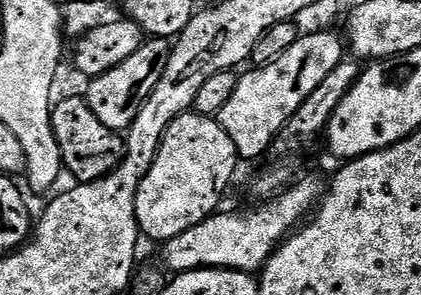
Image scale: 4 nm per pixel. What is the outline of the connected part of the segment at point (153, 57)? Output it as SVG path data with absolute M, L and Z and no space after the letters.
M149 38L140 46L140 55L129 57L127 61L122 61L122 65L102 73L87 84L88 104L98 121L102 121L102 125L106 125L111 131L127 132L134 117L138 117L140 106L150 97L150 93L154 93L154 85L158 85L166 69L169 50L169 40Z

